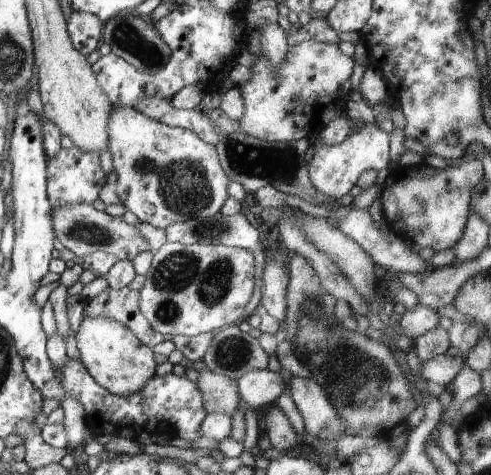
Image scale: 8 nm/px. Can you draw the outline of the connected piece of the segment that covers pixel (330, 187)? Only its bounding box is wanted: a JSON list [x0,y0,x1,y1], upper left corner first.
[308,123,389,199]

